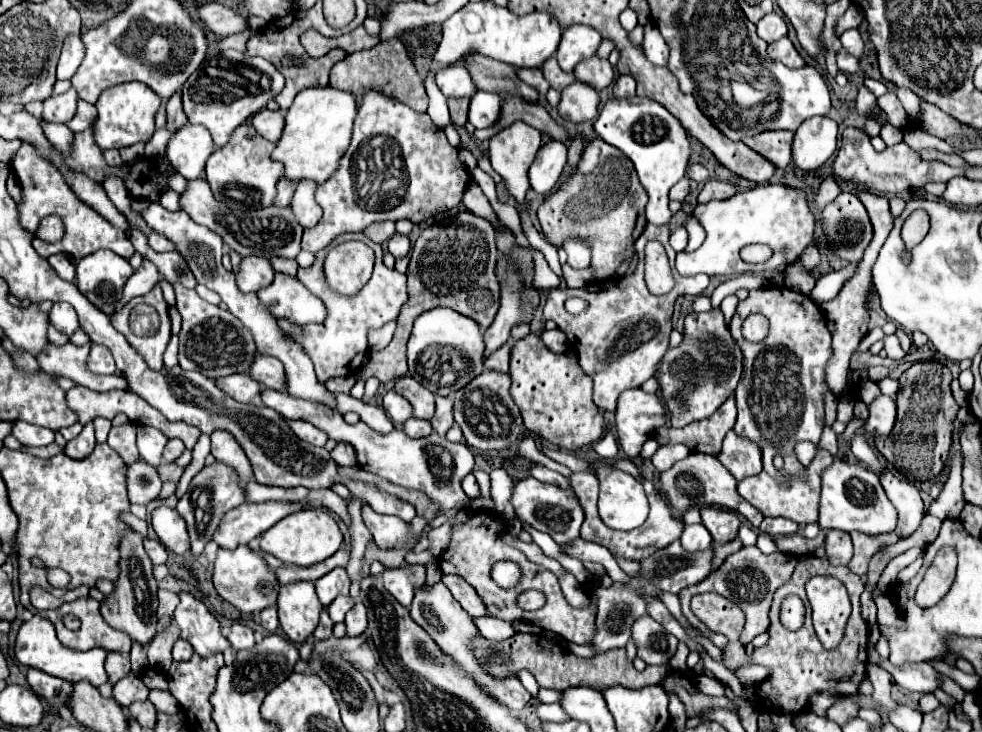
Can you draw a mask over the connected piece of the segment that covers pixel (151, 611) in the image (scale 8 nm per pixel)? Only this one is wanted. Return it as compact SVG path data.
M126 529L122 533L122 539L120 539L120 575L114 581L114 593L104 597L104 601L100 605L100 613L110 627L114 627L118 631L126 631L134 641L148 645L148 641L156 635L158 583L152 575L152 561L148 559L148 555L142 547L142 541L144 541L144 537L134 529Z

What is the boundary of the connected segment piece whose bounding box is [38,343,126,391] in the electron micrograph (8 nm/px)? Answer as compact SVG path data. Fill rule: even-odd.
M48 343L44 347L44 353L38 357L38 365L48 373L58 373L62 377L68 377L76 381L78 385L84 385L92 391L108 391L108 389L126 389L124 377L118 375L96 375L86 369L86 353L90 351L90 345L76 347L72 343L66 345L52 345Z

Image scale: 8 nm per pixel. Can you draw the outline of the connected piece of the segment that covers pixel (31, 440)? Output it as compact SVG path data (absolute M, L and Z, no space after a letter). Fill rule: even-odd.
M16 421L12 435L26 447L44 447L44 445L54 443L56 433L46 427L38 427L38 425L32 425L26 421Z

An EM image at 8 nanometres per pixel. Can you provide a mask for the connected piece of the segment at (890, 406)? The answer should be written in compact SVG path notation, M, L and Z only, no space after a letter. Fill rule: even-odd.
M878 395L870 405L868 405L868 411L870 411L870 417L866 421L866 431L874 433L890 433L892 431L892 425L896 421L896 401L894 397L888 397L888 395Z

